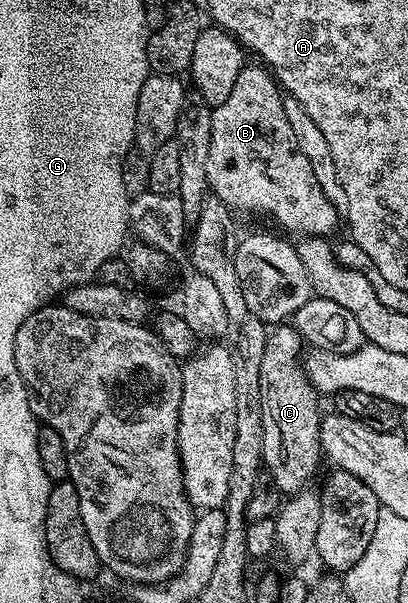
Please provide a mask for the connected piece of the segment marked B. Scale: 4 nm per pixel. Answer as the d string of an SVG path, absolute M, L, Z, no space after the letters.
M245 64L226 103L217 105L212 110L210 159L206 159L209 190L213 194L217 193L228 205L265 209L266 212L273 213L280 224L290 229L308 233L307 235L328 235L338 220L337 211L330 199L326 199L306 155L302 155L294 131L290 131L290 119L286 119L281 86L267 68L257 65Z

